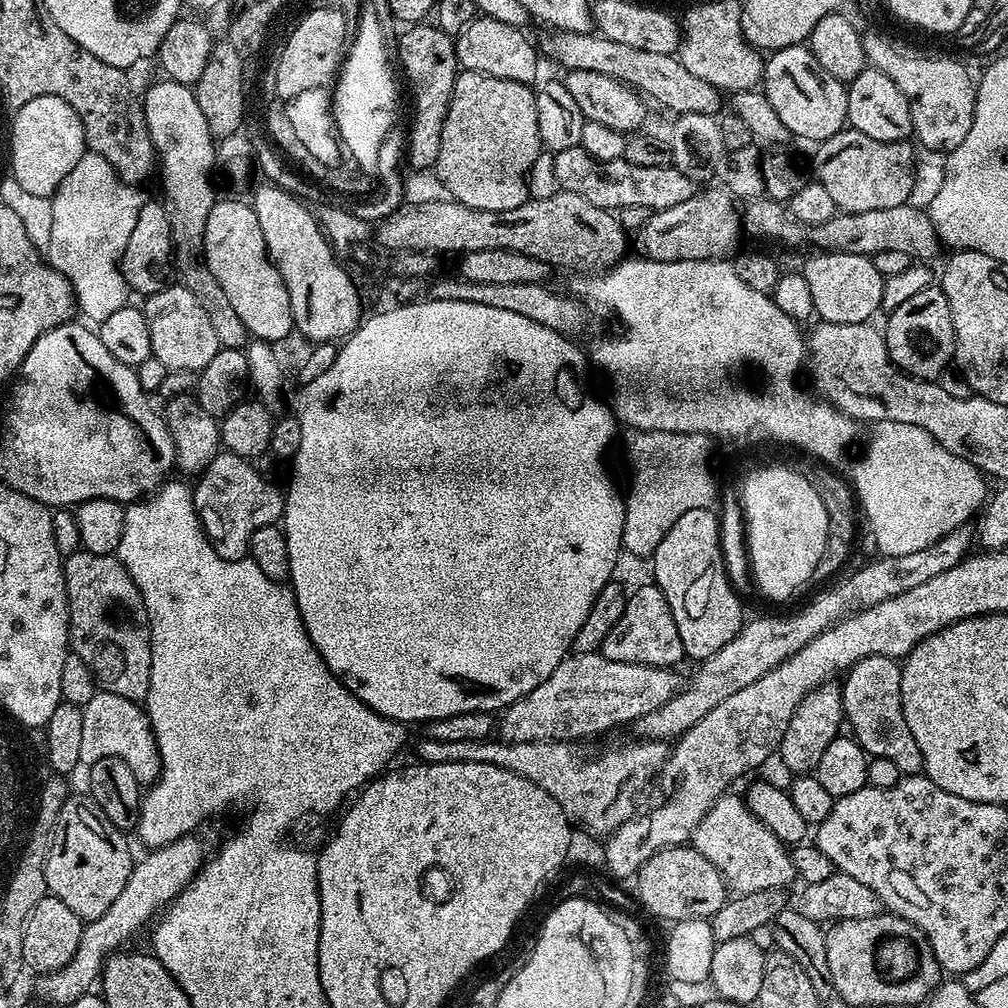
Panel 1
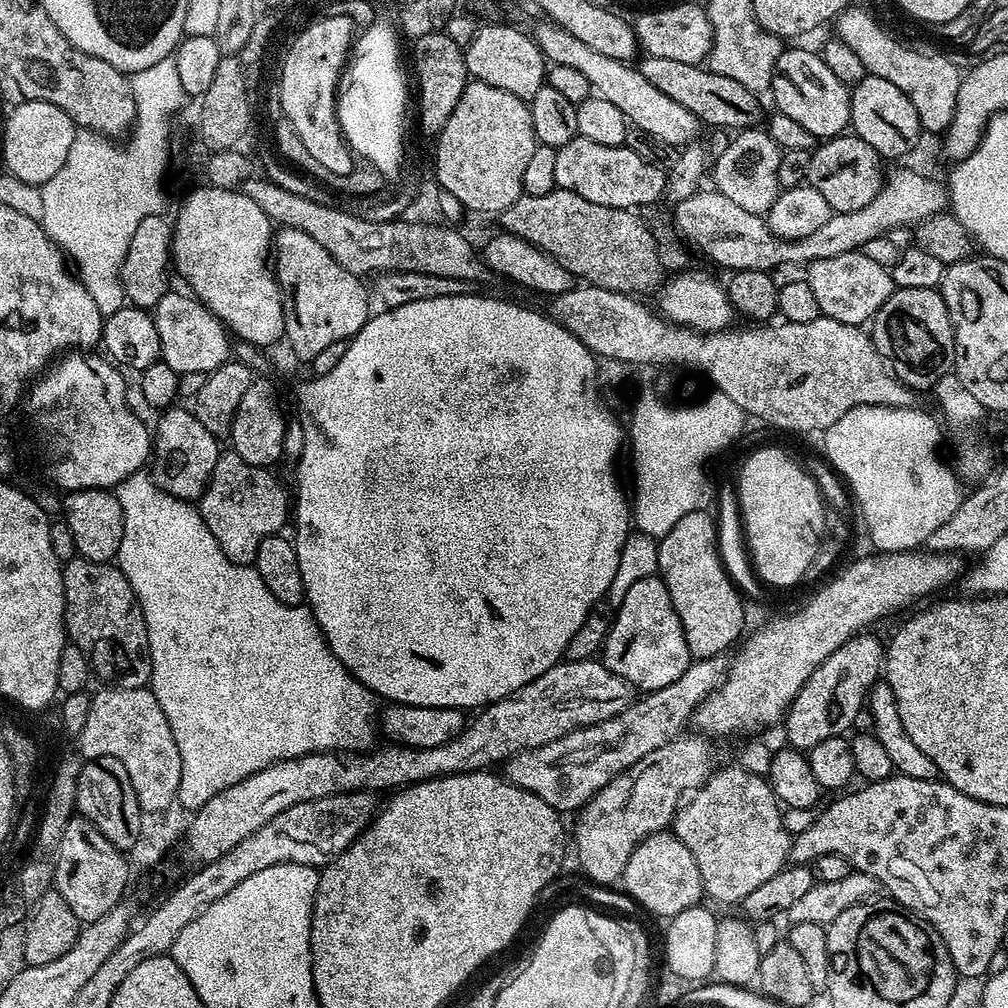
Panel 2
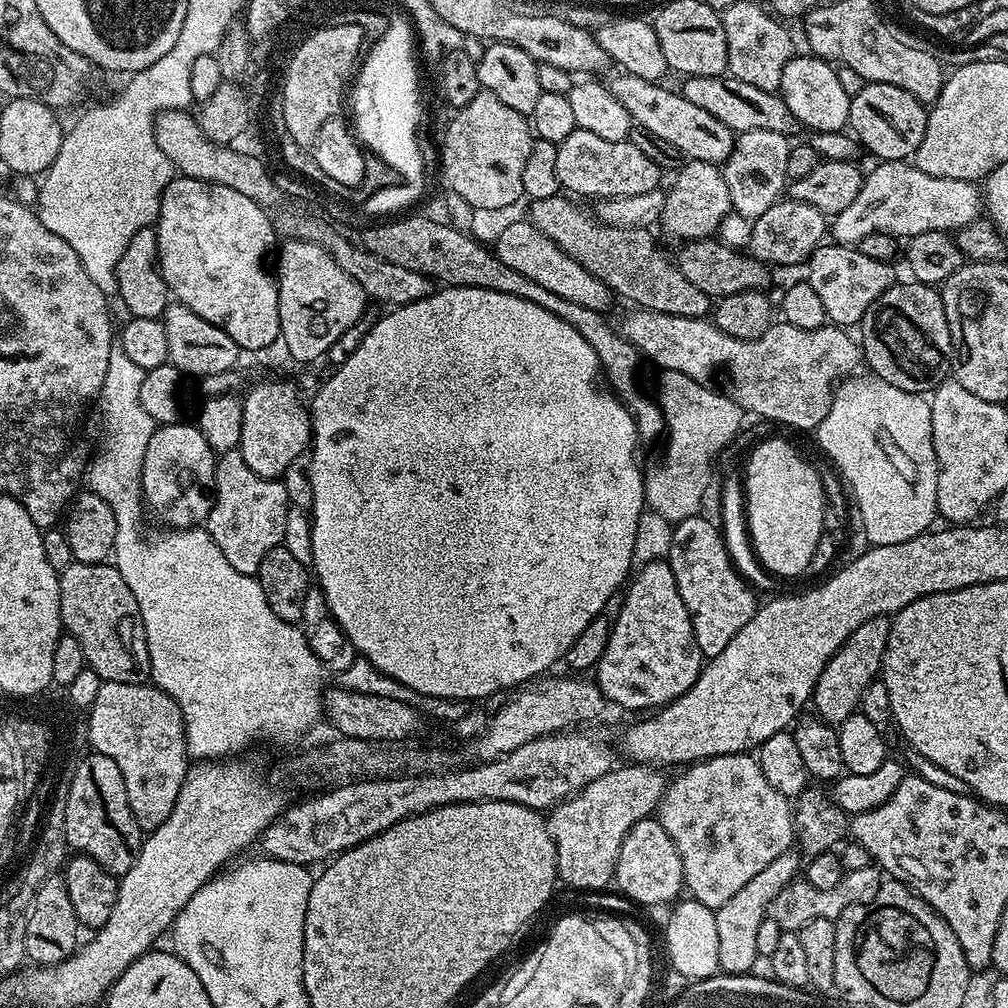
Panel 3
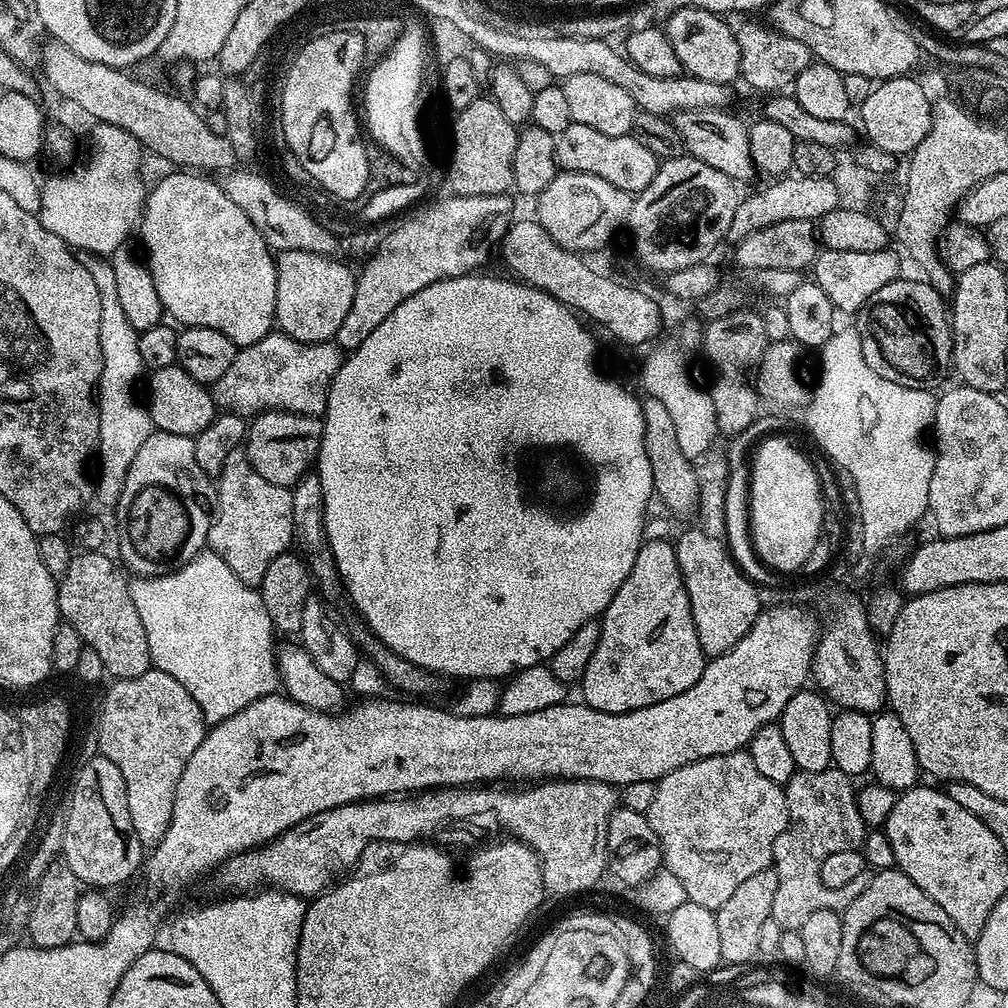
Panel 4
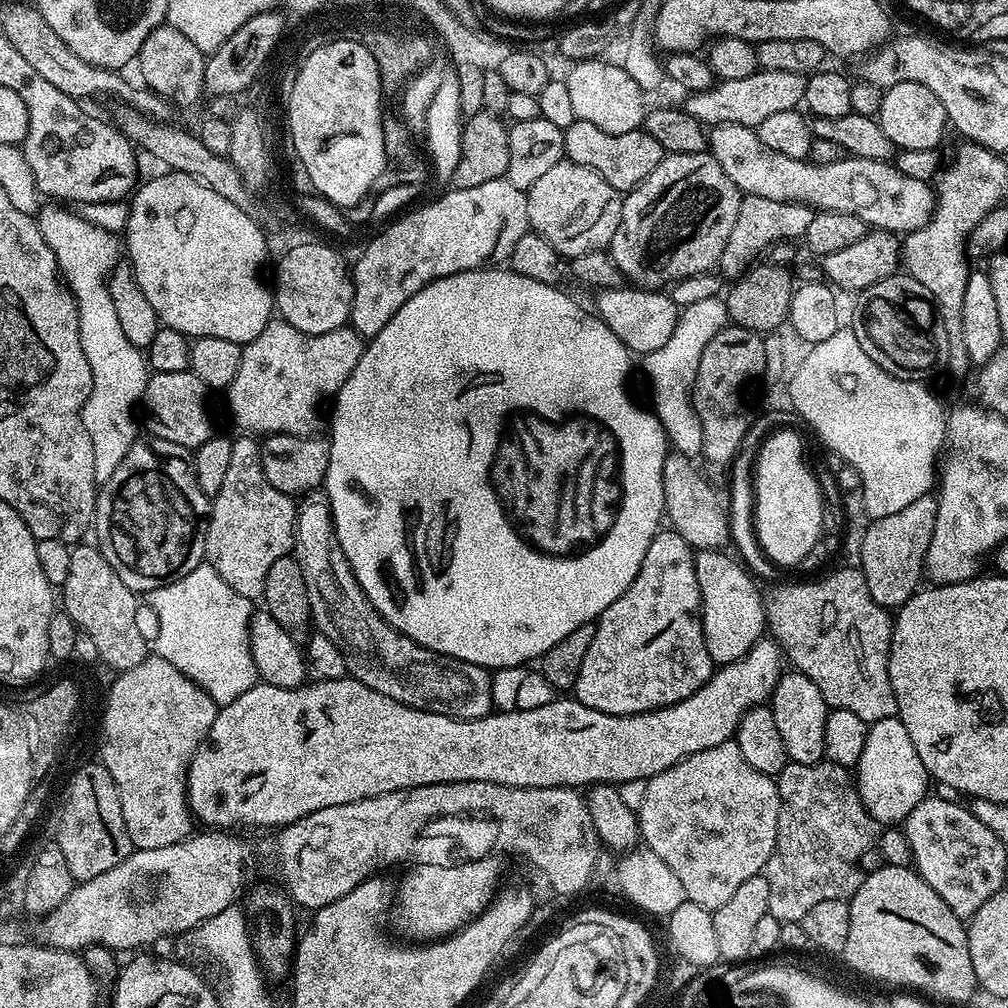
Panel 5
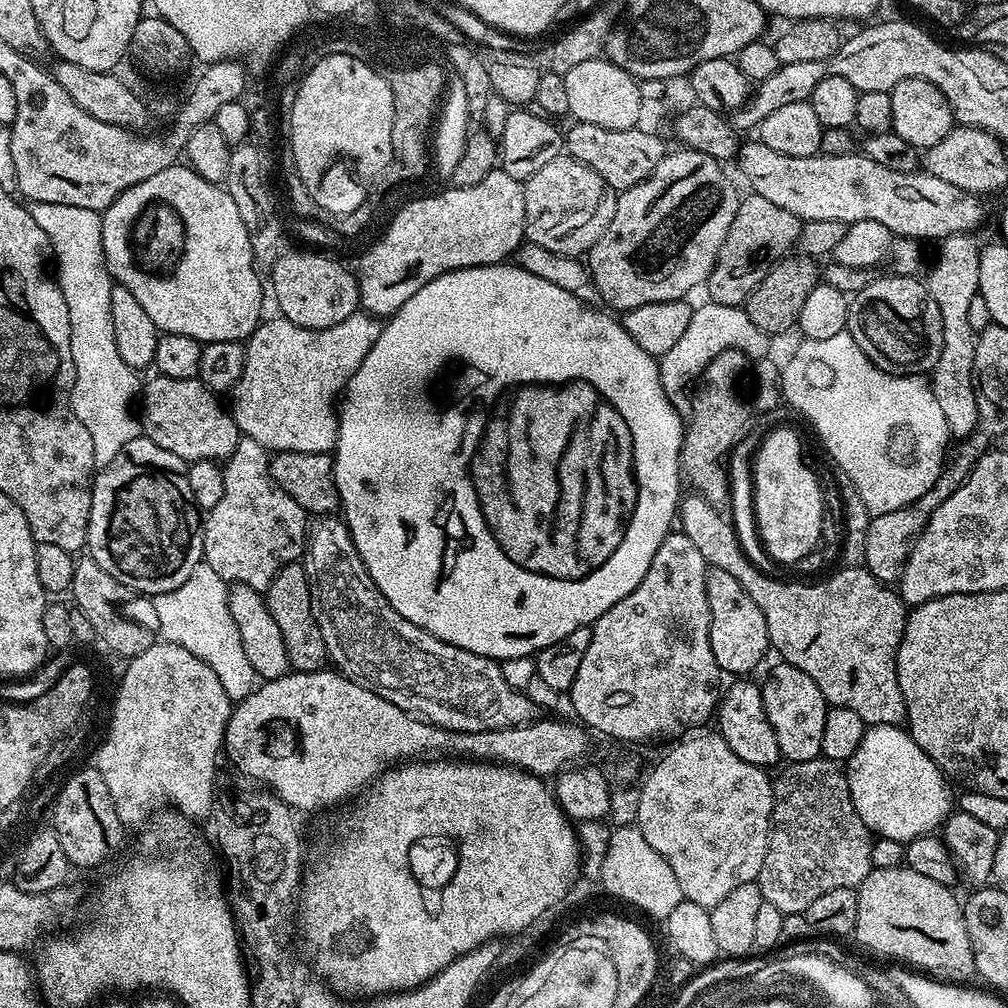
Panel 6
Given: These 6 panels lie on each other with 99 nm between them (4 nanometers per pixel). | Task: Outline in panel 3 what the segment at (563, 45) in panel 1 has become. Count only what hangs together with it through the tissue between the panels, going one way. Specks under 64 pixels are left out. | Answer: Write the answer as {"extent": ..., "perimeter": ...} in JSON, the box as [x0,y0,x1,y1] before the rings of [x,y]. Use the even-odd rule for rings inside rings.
{"extent":[682,74,798,137],"perimeter":[[[730,74],[723,76],[690,76],[683,81],[682,95],[686,102],[694,102],[706,114],[714,114],[718,122],[726,122],[726,126],[734,134],[750,130],[774,130],[787,137],[798,128],[794,114],[790,114],[790,106],[786,106],[783,96],[775,92],[758,90],[758,86],[750,86],[750,82],[742,82]]]}

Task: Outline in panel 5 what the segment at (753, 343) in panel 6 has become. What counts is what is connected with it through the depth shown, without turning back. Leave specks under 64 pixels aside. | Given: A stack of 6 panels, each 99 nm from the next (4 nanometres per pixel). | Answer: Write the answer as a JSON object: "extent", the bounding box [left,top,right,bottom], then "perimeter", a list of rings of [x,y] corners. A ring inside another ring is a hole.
{"extent":[642,296,729,458],"perimeter":[[[720,296],[694,302],[694,306],[680,310],[678,326],[674,326],[674,334],[670,334],[666,346],[642,357],[644,372],[648,375],[648,388],[652,391],[651,411],[660,420],[669,445],[683,456],[696,458],[701,455],[702,422],[699,412],[692,405],[692,383],[696,381],[702,350],[706,350],[714,334],[729,327],[729,324],[728,306]]]}

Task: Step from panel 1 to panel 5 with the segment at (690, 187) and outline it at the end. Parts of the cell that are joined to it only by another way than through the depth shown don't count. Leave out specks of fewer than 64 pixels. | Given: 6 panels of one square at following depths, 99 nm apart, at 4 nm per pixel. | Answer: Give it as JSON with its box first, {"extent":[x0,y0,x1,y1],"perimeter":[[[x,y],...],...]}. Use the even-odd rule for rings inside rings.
{"extent":[564,120,666,194],"perimeter":[[[576,120],[569,128],[564,129],[564,154],[578,166],[586,166],[594,170],[614,190],[627,194],[637,188],[644,179],[658,166],[660,159],[666,155],[664,148],[650,138],[650,134],[643,130],[627,132],[626,134],[606,134],[606,130],[598,130],[585,120]]]}

